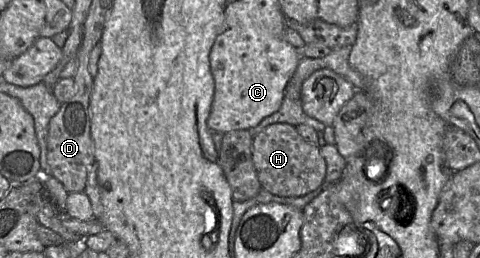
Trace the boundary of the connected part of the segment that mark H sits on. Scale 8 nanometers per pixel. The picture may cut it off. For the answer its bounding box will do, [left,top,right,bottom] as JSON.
[252,123,326,197]

